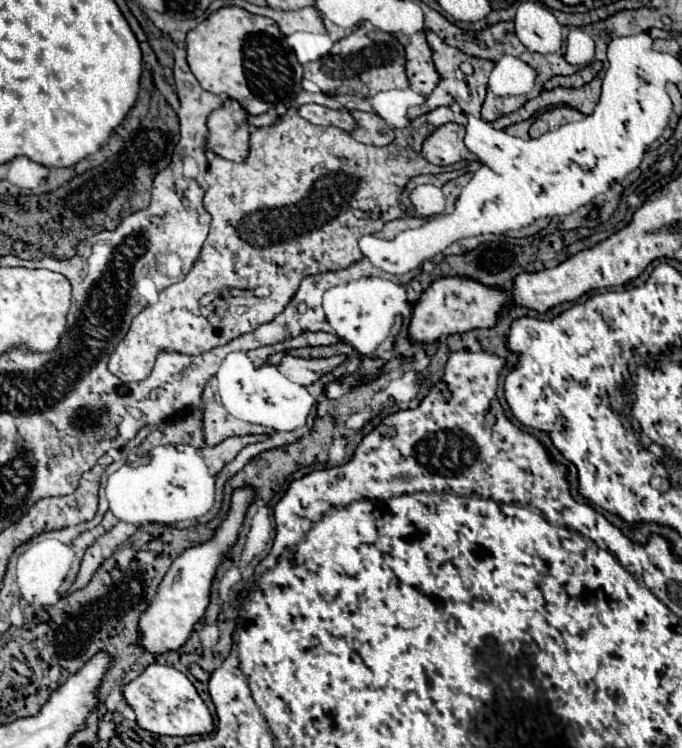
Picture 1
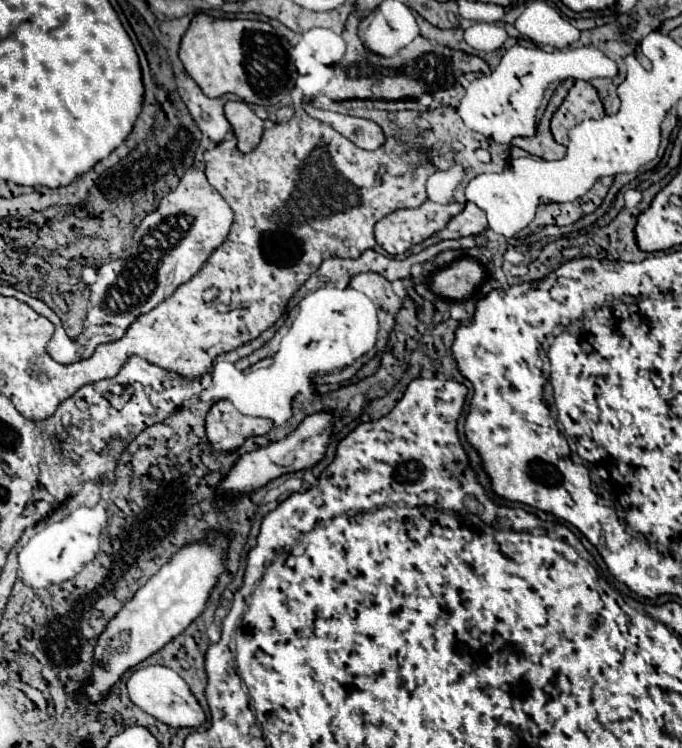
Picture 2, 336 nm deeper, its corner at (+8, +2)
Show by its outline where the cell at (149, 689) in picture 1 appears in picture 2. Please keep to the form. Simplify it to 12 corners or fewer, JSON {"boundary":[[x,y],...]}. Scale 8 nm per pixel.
{"boundary":[[162,665],[132,673],[130,701],[168,727],[206,721],[186,681]]}

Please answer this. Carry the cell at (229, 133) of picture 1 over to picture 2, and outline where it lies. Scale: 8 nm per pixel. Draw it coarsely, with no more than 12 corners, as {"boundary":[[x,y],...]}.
{"boundary":[[228,101],[224,113],[238,151],[260,143],[264,121],[244,101]]}

